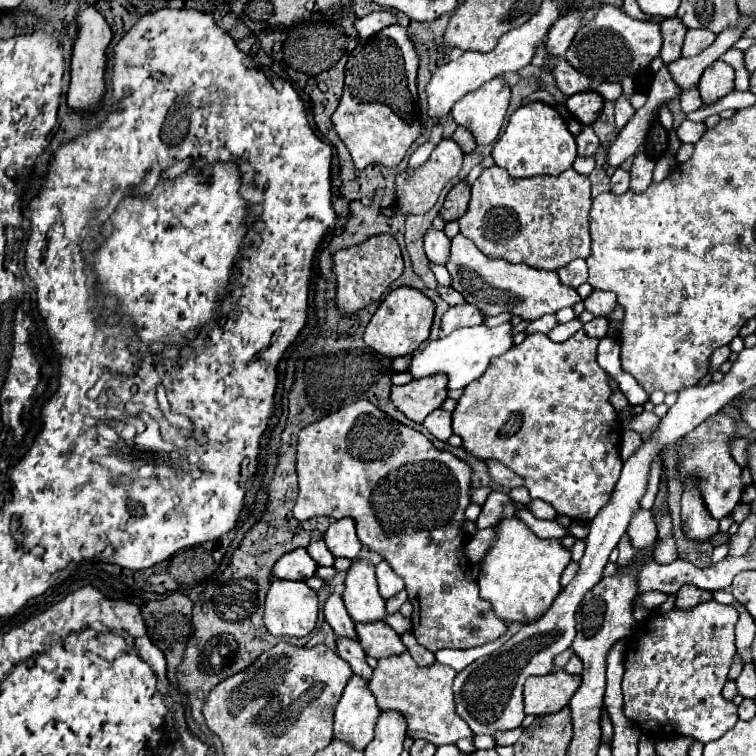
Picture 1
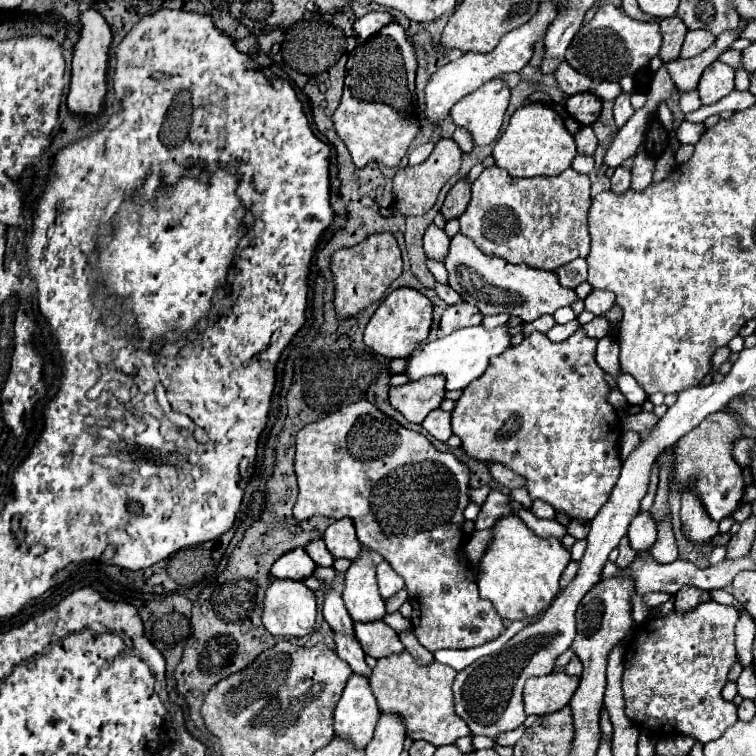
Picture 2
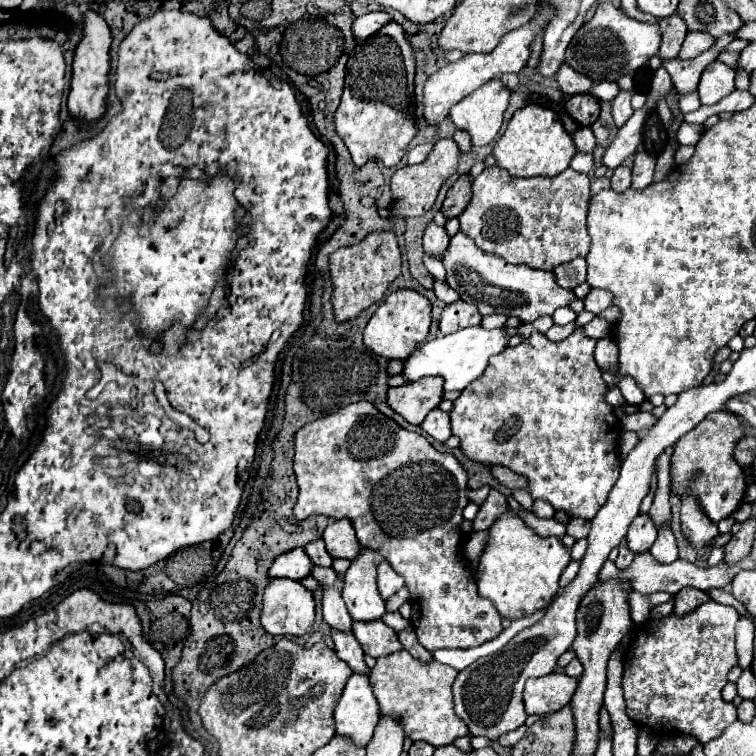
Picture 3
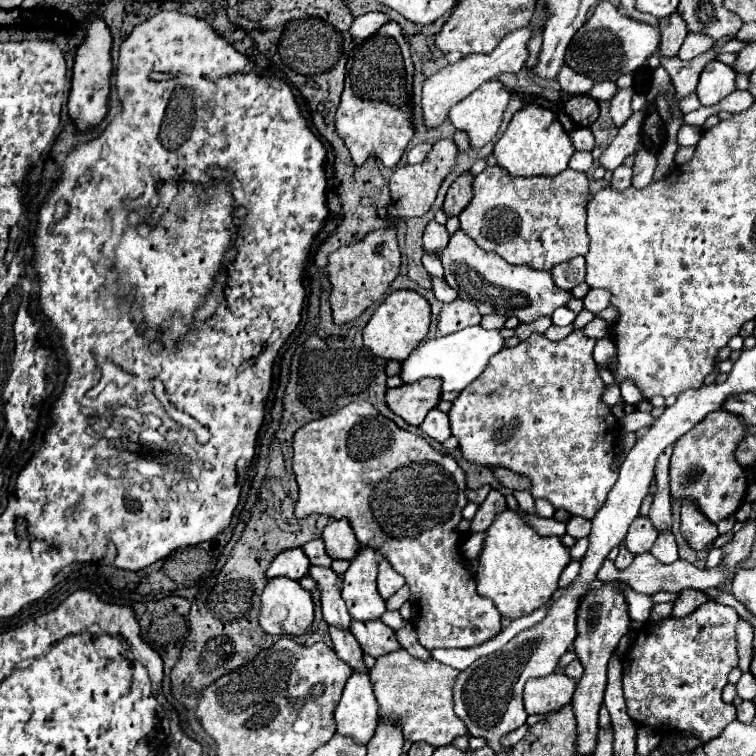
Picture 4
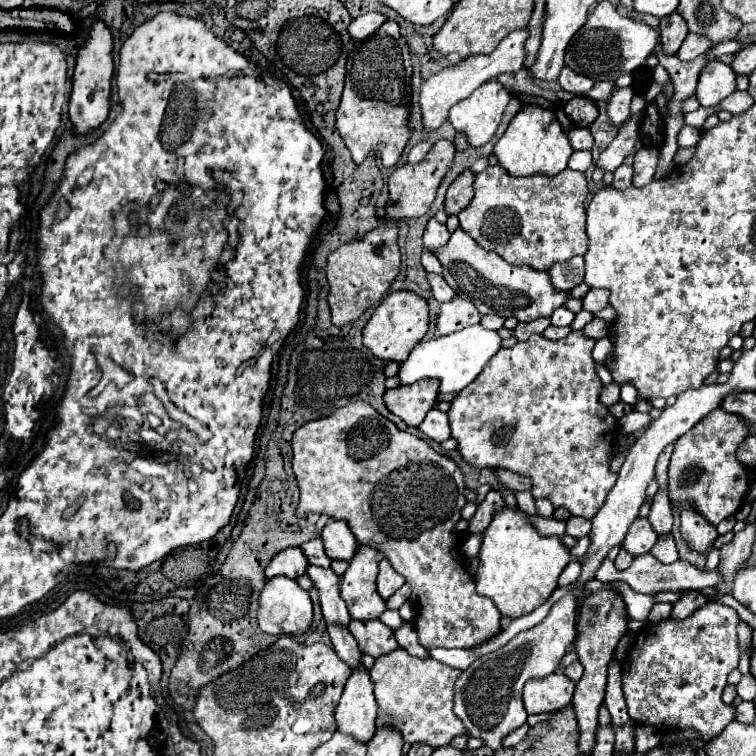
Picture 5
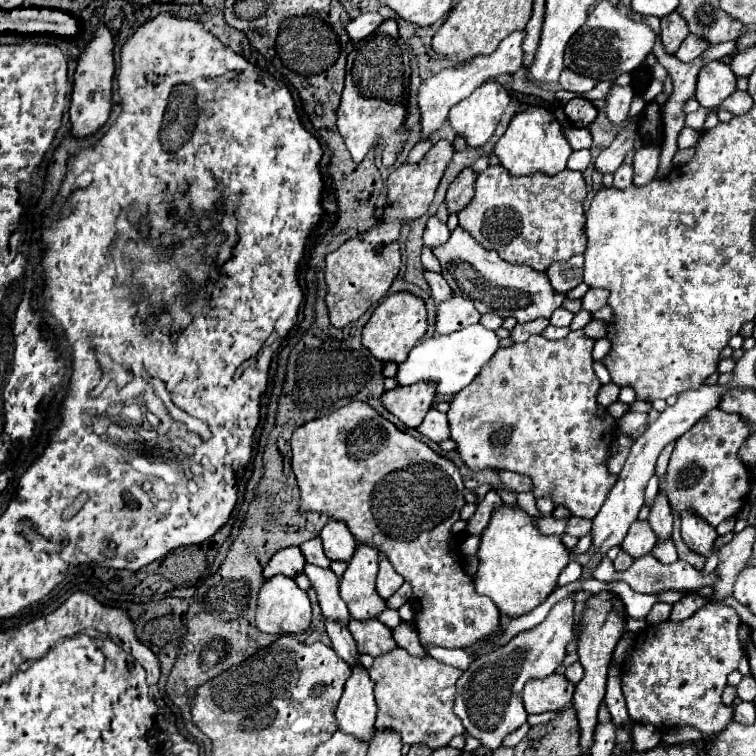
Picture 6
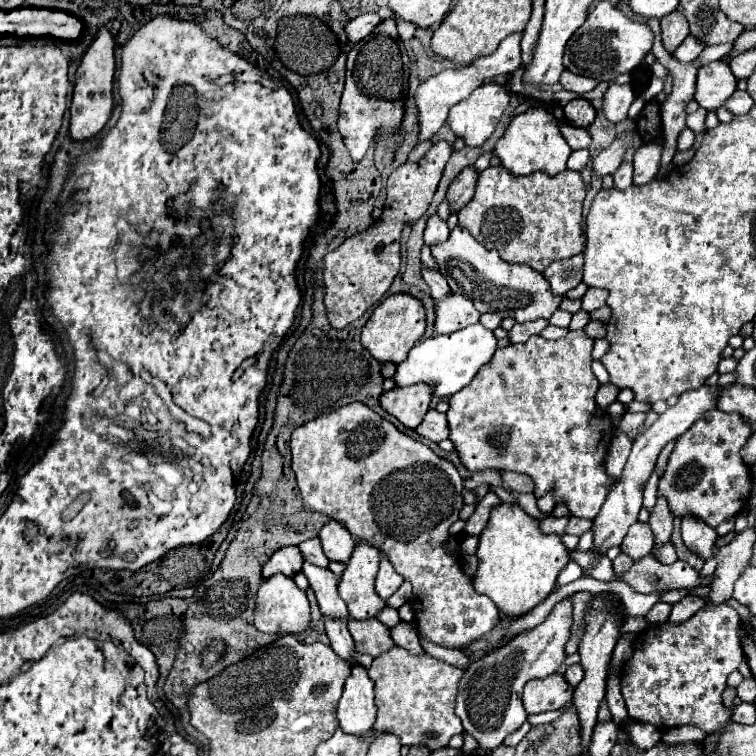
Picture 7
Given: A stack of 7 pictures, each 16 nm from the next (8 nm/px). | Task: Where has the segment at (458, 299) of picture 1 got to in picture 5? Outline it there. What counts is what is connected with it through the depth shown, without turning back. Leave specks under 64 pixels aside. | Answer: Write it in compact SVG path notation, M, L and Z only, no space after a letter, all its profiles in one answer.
M428 274L428 280L432 284L432 294L438 302L444 302L444 300L452 300L452 296L456 296L452 292L452 288L446 284L446 280L442 276L436 276L436 274Z

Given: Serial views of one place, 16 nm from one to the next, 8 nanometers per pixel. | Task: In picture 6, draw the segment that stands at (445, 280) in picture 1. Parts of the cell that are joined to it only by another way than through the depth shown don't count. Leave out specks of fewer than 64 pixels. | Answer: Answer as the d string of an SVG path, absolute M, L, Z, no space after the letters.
M423 247L421 253L421 263L423 267L429 271L433 271L436 273L442 272L442 268L438 260L435 256L433 256L432 251L429 248Z

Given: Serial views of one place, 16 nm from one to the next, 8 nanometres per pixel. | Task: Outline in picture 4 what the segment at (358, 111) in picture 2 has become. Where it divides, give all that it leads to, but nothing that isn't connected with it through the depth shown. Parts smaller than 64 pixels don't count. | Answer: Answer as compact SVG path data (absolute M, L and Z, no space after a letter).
M396 22L384 24L374 36L366 38L350 52L346 86L336 110L336 130L356 166L362 166L368 158L378 158L384 166L392 168L404 156L408 142L416 132L412 124L412 80L412 50Z

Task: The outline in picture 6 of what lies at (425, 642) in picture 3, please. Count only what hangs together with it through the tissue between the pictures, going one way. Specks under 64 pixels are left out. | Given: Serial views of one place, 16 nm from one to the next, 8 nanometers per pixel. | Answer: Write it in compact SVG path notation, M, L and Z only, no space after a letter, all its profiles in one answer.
M350 402L346 404L344 408L338 408L336 412L332 412L330 416L322 416L322 418L316 418L312 422L306 422L304 426L300 426L294 434L292 434L292 470L296 474L296 480L298 480L298 488L300 488L300 514L304 512L320 512L320 514L326 514L334 520L342 520L348 524L350 532L354 534L354 538L360 542L360 544L372 544L374 542L374 536L376 536L376 550L382 552L390 564L394 566L394 570L398 574L402 574L406 578L406 582L410 582L412 586L412 598L410 598L410 606L414 610L414 626L418 630L418 636L420 636L420 642L424 646L442 646L442 648L470 648L472 644L476 642L482 642L484 638L492 636L498 628L500 628L500 612L498 608L492 604L492 600L476 594L474 590L474 582L472 578L466 574L464 570L464 564L462 564L462 554L458 550L452 548L456 536L452 534L452 526L460 520L460 510L462 506L466 504L464 500L464 478L458 470L458 466L436 454L428 444L424 444L422 440L414 438L412 434L408 432L400 432L390 420L382 418L380 414L376 414L376 410L366 404L366 402Z

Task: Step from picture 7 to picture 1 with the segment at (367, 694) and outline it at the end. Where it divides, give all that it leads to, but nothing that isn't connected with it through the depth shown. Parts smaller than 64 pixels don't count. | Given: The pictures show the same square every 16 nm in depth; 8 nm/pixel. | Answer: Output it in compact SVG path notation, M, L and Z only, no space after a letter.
M352 676L334 712L334 738L364 750L374 738L374 724L380 714L368 684L360 676Z

